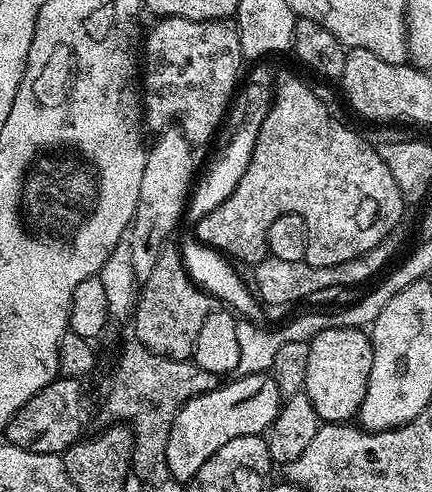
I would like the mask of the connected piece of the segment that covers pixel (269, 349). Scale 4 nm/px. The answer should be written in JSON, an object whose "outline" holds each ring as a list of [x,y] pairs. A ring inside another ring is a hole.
{"outline":[[[382,279],[378,283],[378,288],[371,289],[362,300],[357,300],[354,304],[339,309],[338,312],[305,312],[302,316],[295,317],[290,324],[283,325],[282,328],[261,327],[249,320],[238,319],[235,330],[239,334],[239,362],[241,368],[249,372],[264,372],[267,368],[267,354],[275,353],[287,342],[308,342],[312,340],[315,333],[323,331],[324,328],[368,329],[375,322],[375,318],[379,318],[383,306],[387,306],[387,302],[391,302],[391,298],[395,298],[393,284],[388,284],[385,279]]]}

